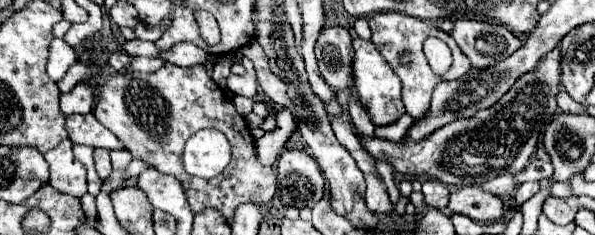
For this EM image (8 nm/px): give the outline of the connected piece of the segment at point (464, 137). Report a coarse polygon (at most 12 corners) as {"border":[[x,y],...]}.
{"border":[[560,50],[422,142],[354,134],[448,188],[524,170],[558,110]]}

